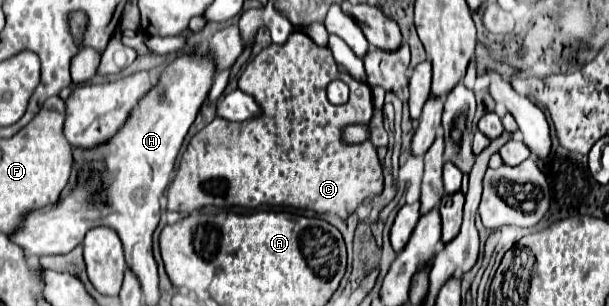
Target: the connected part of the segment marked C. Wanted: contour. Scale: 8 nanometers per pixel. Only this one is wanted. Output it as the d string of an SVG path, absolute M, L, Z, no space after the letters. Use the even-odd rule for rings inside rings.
M293 31L285 45L265 47L241 73L239 89L253 95L263 107L263 117L243 123L227 123L217 117L203 127L187 145L181 167L169 185L167 209L191 213L207 205L215 207L247 207L261 205L291 205L297 209L311 209L315 213L337 213L349 217L355 207L369 197L383 191L383 167L373 143L367 139L363 145L347 145L341 131L349 123L369 123L373 115L371 87L339 71L329 47L315 45L303 31ZM341 79L349 85L351 95L345 105L331 105L327 99L327 85Z

